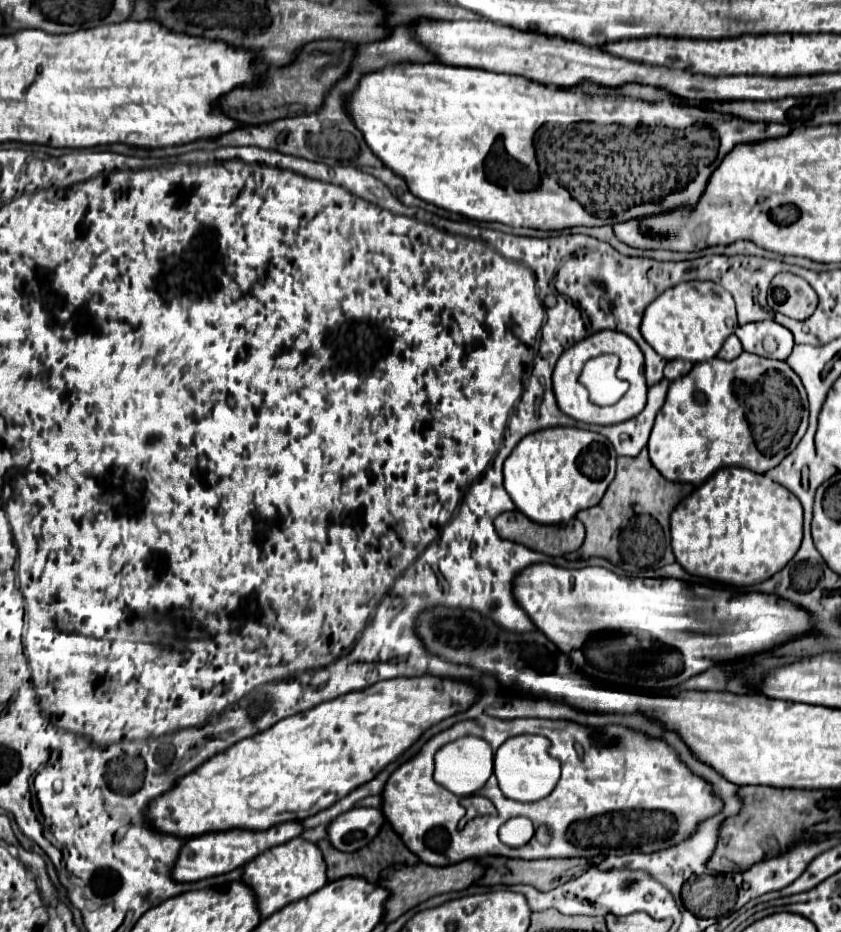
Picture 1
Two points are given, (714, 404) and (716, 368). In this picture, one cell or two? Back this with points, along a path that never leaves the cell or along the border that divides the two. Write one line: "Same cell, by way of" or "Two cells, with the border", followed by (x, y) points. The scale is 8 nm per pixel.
Same cell, by way of (723, 386)

